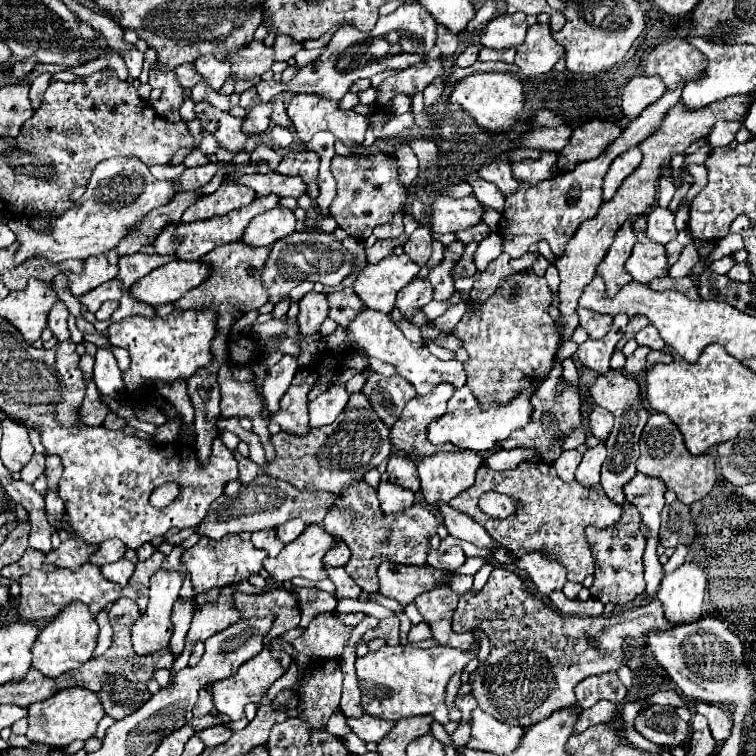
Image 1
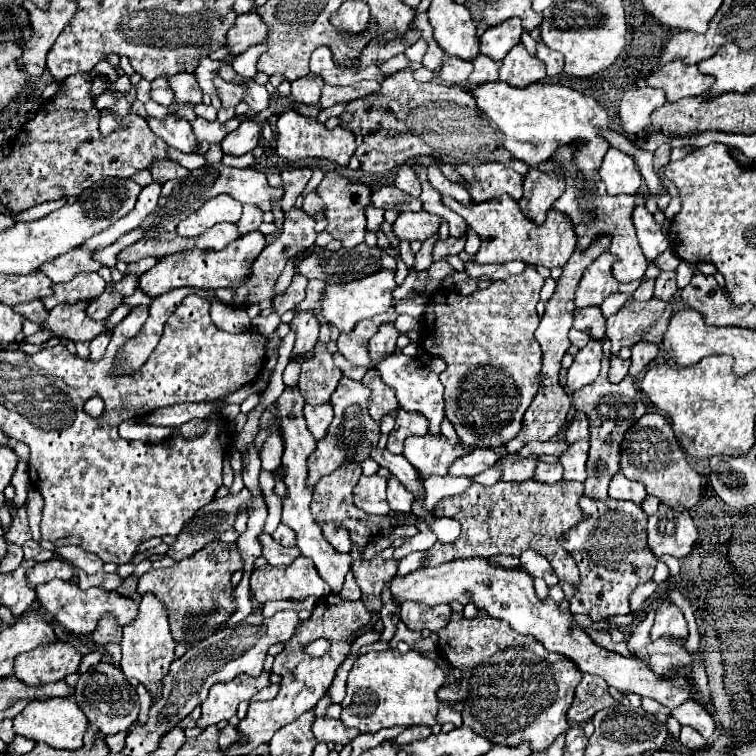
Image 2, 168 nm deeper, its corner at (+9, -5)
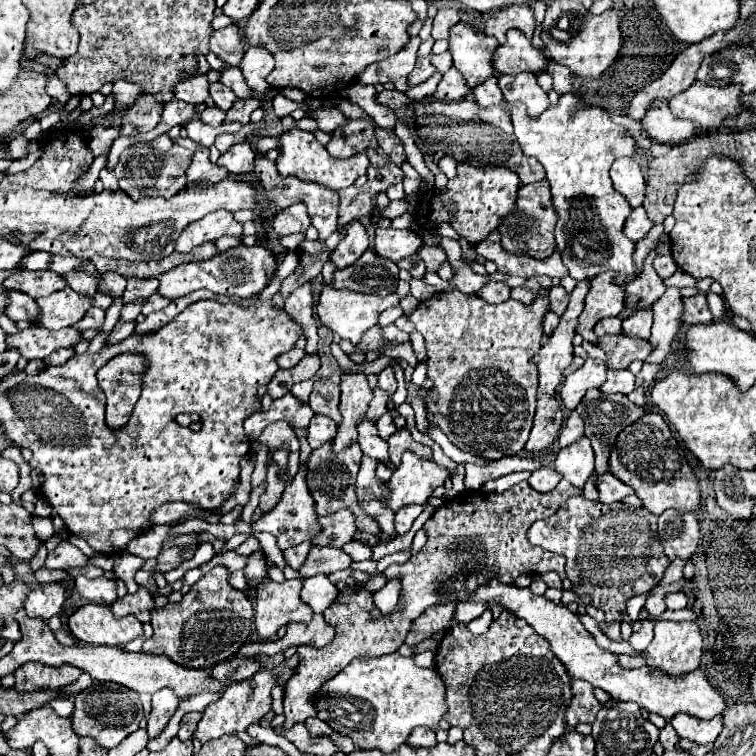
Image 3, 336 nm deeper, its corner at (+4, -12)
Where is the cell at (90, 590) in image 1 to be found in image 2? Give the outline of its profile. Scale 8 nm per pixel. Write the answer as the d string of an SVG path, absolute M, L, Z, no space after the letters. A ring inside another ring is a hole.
M59 579L49 581L47 585L39 585L37 599L47 609L47 613L51 613L51 617L61 627L67 629L67 633L75 633L75 635L91 635L95 631L99 619L105 613L111 613L121 627L131 623L139 613L139 605L133 599L127 599L127 597L119 595L117 591L105 591L105 589L99 589L99 587L81 591L73 581L59 581Z

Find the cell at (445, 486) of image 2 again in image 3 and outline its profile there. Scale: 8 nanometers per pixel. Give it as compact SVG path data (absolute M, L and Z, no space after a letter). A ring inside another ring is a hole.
M394 578L394 580L388 580L386 586L378 592L374 592L374 604L384 612L384 614L392 614L396 604L398 604L398 596L400 596L400 590L402 590L402 584L400 584L400 578Z

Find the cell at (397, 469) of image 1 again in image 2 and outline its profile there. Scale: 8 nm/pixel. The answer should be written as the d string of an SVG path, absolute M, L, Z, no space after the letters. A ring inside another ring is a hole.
M389 477L387 501L389 501L391 511L395 511L395 513L409 515L411 509L413 509L413 493L409 493L407 489L403 489L403 485L395 477Z

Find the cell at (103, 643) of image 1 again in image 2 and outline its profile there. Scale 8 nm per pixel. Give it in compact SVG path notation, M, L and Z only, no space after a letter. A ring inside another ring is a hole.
M101 661L95 667L91 667L87 673L83 673L75 685L73 699L85 713L87 721L105 735L115 735L119 731L125 731L137 721L139 697L135 693L135 687L131 687L131 683L125 679L121 669L115 665Z

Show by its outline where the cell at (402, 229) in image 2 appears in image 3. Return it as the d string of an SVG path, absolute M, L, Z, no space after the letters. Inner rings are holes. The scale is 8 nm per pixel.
M376 228L374 250L382 258L398 262L406 256L412 256L420 250L424 240L412 230L396 230L396 228Z

